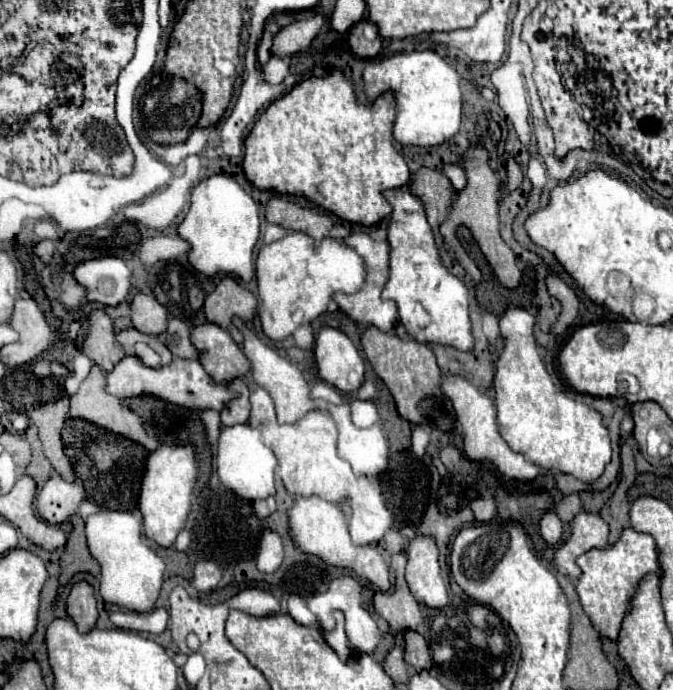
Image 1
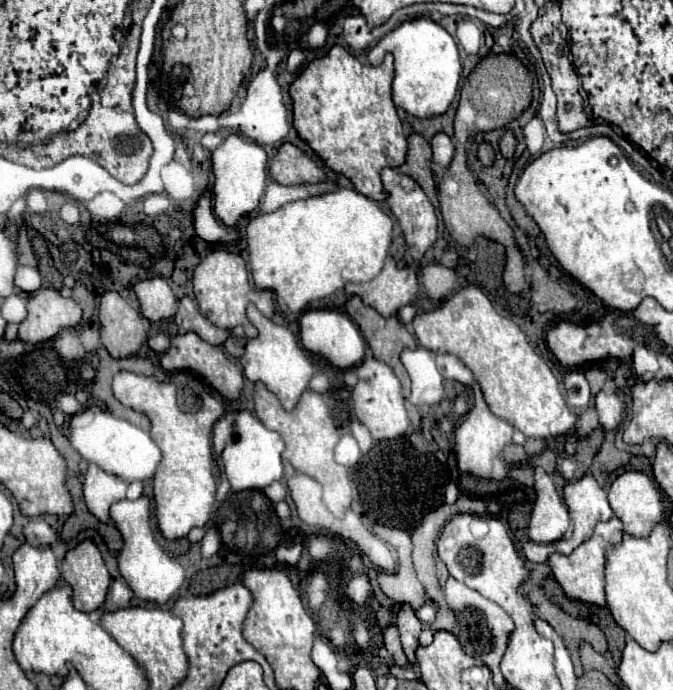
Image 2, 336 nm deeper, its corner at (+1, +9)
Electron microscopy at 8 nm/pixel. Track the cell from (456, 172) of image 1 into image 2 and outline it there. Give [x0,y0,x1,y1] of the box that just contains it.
[431,134,455,166]

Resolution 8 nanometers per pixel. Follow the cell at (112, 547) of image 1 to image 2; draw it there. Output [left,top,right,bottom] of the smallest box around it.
[109,496,185,604]

